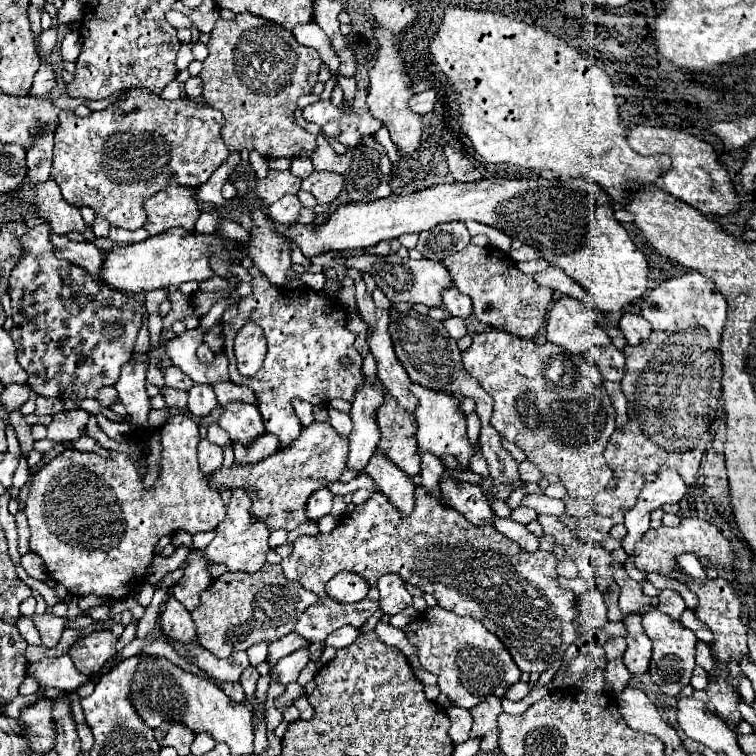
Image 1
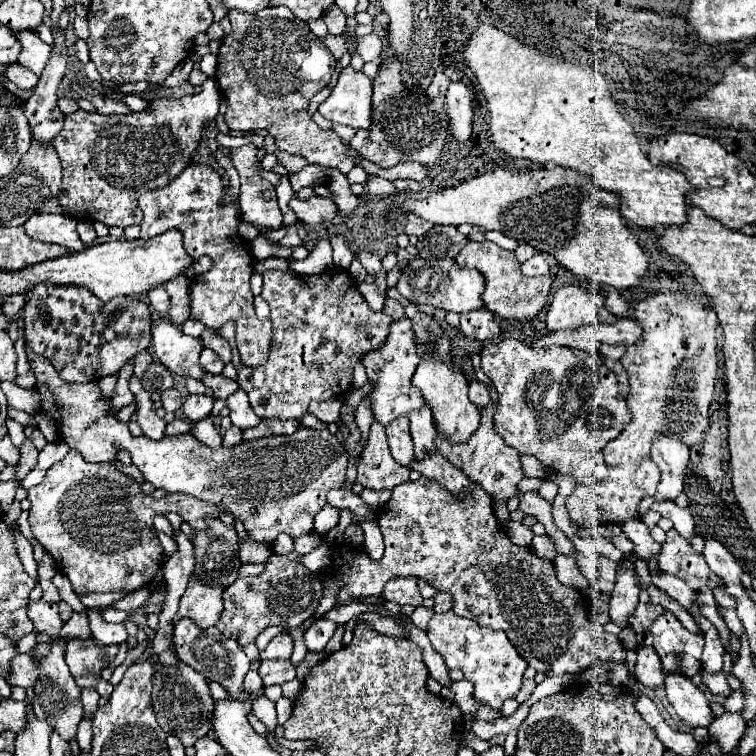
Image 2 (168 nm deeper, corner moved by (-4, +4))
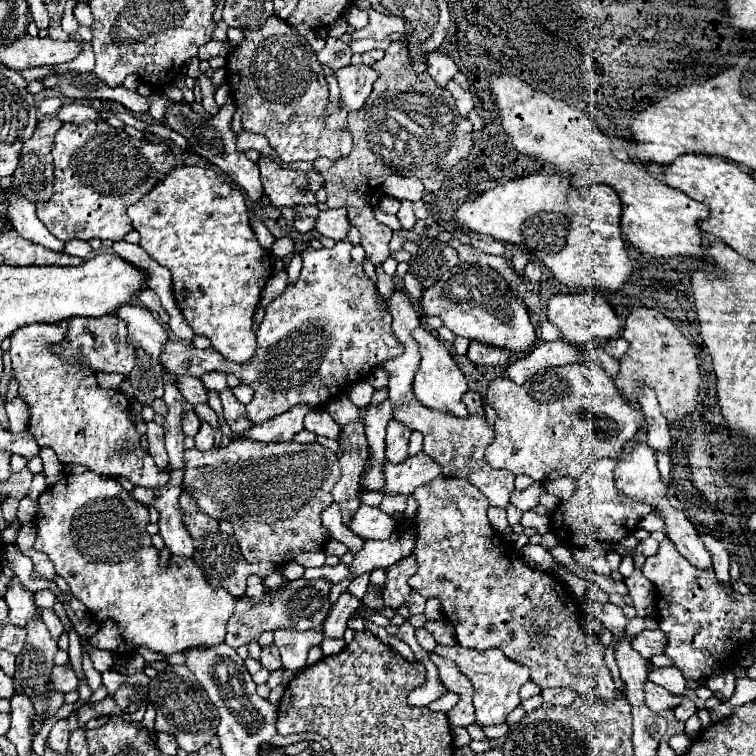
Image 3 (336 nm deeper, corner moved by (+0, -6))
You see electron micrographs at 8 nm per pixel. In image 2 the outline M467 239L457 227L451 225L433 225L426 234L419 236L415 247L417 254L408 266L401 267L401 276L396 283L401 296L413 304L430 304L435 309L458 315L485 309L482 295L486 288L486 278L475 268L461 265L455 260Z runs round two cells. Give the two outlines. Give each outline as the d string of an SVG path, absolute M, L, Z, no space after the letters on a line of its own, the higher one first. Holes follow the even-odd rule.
M433 225L426 234L418 237L417 256L424 260L456 259L466 245L468 237L451 225Z
M417 255L412 257L408 266L401 267L401 276L396 283L401 296L413 304L430 304L435 309L445 312L455 312L458 315L467 314L474 310L485 309L482 299L486 288L486 278L475 268L461 265L455 259L424 260Z

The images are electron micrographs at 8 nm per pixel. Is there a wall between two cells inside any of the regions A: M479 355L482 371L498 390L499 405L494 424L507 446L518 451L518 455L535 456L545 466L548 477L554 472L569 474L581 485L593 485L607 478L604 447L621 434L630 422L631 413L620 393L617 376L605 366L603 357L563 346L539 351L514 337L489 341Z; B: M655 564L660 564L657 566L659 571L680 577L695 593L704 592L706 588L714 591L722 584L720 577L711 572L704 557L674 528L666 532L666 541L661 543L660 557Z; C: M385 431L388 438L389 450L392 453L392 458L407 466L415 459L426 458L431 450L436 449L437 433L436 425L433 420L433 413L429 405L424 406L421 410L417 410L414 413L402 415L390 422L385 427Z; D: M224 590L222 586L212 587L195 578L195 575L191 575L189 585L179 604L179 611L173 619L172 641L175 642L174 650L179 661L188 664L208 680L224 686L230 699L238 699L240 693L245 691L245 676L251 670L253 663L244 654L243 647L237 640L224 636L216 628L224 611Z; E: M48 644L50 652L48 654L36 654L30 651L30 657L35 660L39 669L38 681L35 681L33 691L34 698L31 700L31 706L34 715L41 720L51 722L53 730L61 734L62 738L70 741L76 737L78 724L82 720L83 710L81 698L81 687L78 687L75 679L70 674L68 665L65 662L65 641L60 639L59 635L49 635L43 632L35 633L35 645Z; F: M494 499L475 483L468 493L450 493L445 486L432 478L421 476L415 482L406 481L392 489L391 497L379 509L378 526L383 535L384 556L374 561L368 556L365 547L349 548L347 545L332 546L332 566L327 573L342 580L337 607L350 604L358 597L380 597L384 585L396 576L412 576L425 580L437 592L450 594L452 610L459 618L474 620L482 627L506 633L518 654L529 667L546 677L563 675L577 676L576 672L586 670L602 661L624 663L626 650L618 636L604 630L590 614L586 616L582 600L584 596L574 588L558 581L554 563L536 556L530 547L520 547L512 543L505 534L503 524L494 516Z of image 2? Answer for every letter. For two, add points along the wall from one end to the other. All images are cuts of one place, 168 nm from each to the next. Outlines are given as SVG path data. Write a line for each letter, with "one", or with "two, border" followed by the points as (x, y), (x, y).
A: one
B: one
C: two, border (407, 414), (411, 436), (415, 458)
D: two, border (174, 626), (185, 617), (199, 627), (215, 627)
E: one
F: one

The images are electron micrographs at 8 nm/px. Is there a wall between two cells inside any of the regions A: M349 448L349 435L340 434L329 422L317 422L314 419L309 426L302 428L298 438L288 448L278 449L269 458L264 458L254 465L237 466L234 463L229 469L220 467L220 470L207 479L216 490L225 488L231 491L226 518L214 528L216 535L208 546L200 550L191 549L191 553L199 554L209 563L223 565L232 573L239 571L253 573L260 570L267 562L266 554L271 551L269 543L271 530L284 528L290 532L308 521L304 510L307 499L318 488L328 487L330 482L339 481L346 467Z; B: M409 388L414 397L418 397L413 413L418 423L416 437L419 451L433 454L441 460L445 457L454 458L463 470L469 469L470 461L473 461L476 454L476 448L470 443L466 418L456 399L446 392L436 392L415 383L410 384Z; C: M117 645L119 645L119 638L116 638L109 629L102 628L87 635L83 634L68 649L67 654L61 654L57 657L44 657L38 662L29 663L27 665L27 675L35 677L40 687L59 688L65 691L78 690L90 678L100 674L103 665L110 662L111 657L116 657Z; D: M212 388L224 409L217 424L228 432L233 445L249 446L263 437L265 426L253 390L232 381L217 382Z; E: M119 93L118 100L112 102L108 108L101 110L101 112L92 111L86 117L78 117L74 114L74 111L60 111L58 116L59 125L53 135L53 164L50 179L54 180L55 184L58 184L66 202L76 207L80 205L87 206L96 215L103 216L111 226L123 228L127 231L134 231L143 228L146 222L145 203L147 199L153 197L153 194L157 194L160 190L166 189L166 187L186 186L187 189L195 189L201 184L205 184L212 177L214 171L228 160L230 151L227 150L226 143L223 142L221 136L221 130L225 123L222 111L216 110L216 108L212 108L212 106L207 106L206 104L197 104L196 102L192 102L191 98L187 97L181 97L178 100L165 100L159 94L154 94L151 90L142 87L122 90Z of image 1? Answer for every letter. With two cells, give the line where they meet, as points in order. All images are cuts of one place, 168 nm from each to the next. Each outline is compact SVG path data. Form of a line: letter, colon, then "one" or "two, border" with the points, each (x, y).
A: two, border (230, 490), (245, 488), (249, 492), (250, 512), (259, 517), (270, 531)
B: one
C: two, border (67, 653), (71, 661), (90, 677)
D: two, border (256, 405), (236, 400), (222, 406)
E: one

